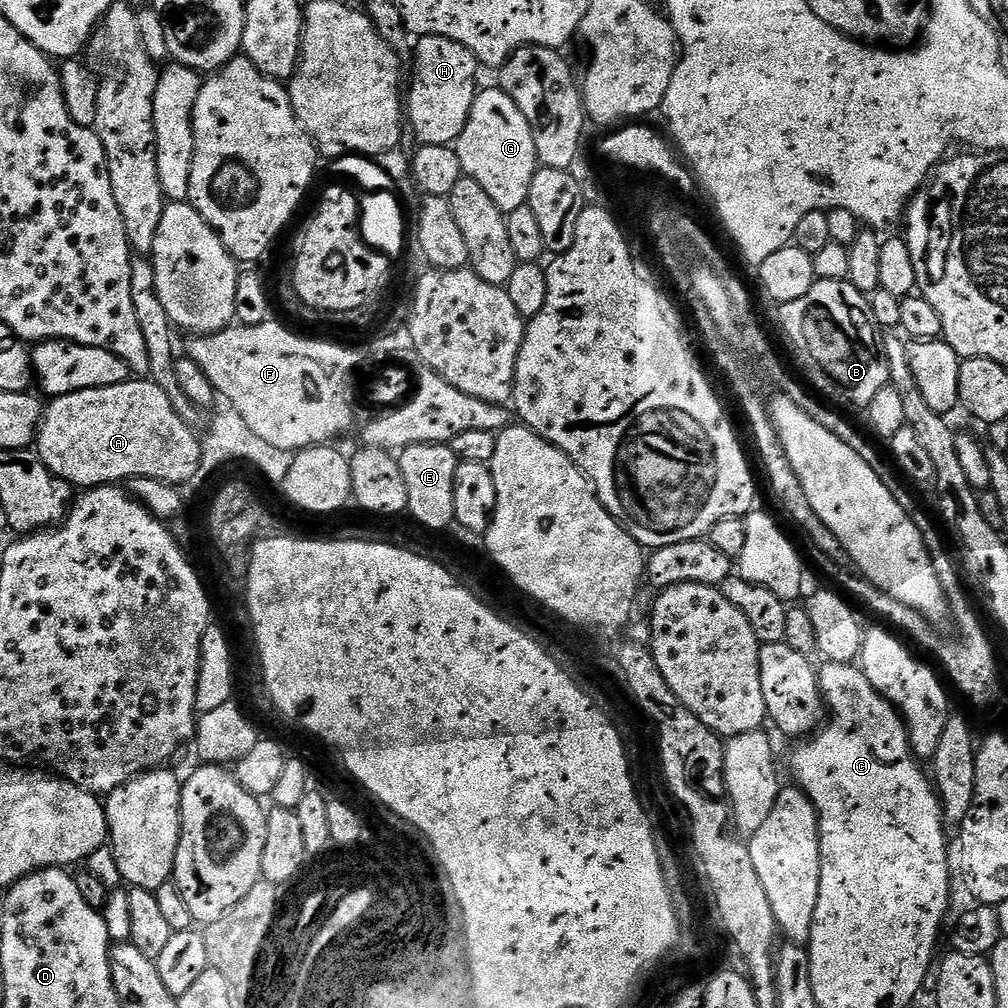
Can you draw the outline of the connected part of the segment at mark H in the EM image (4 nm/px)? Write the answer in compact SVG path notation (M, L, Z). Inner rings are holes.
M421 36L417 39L416 65L406 88L406 124L412 127L417 145L455 145L474 106L478 91L476 68L476 55L450 38Z

